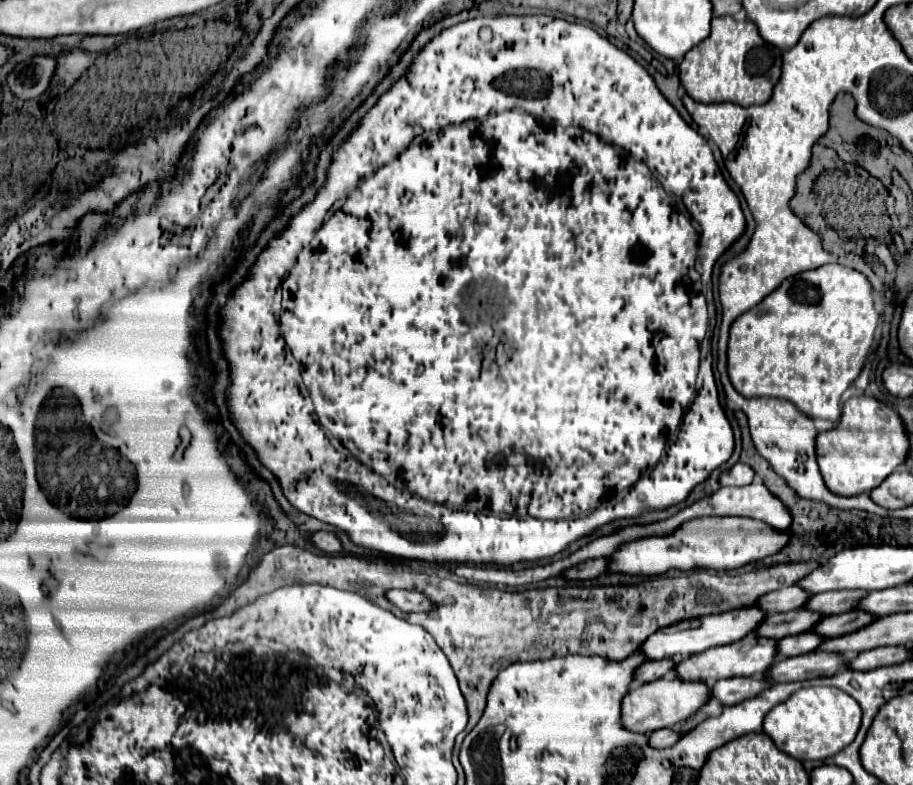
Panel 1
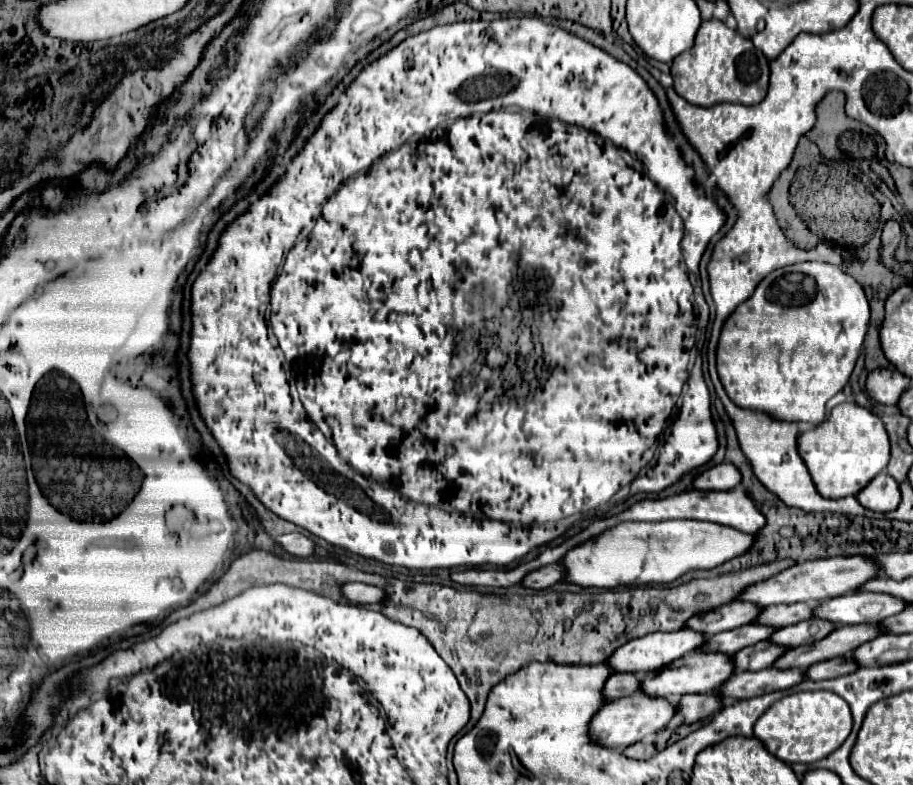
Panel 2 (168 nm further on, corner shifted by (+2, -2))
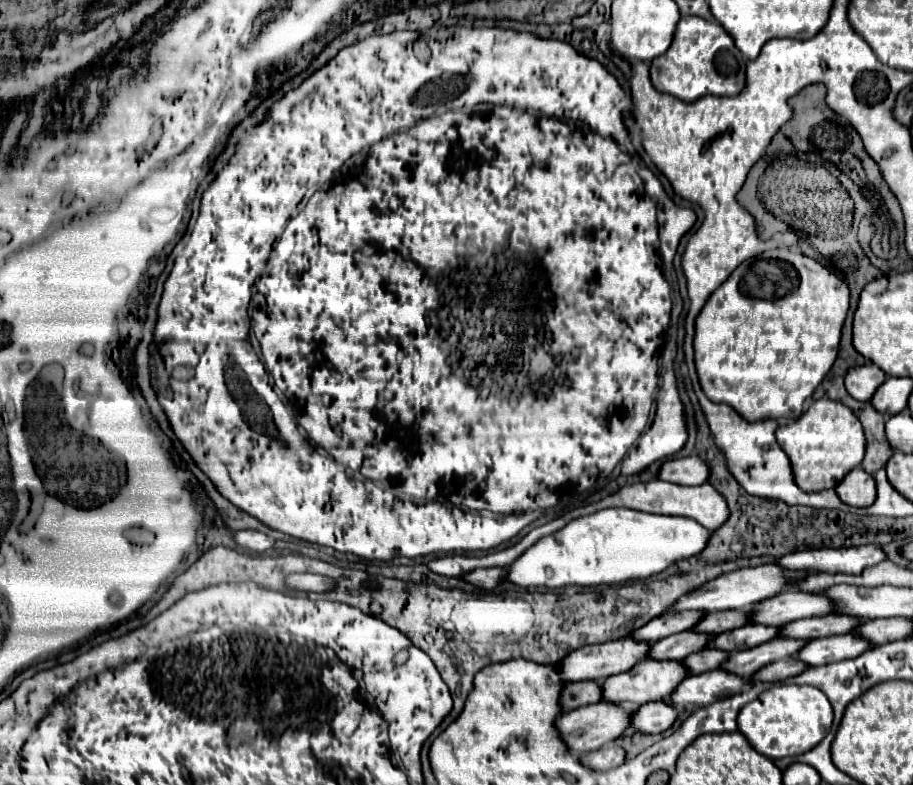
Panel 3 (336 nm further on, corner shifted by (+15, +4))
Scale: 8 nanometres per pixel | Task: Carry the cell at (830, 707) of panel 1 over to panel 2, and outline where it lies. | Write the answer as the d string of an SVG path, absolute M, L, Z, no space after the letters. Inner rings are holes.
M802 691L776 701L754 725L754 735L784 763L814 763L836 751L852 729L852 713L846 701L830 691Z

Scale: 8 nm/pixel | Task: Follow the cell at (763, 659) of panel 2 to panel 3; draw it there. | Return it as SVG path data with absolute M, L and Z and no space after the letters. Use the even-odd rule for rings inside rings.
M707 647L705 651L699 651L699 653L685 657L683 665L689 669L691 675L697 675L697 673L703 673L703 671L719 669L725 663L725 659L729 659L729 653L725 653L721 649Z

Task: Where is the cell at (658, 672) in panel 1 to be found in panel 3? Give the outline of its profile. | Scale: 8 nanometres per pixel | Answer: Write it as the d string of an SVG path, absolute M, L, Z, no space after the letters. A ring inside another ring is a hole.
M579 681L579 683L567 683L561 693L561 709L563 713L577 709L587 703L601 701L601 683L597 681Z

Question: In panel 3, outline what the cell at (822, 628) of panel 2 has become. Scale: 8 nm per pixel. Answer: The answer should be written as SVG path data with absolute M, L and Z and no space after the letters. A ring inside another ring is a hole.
M747 625L747 627L739 627L733 631L725 631L721 635L717 635L713 639L713 643L709 643L709 647L715 649L723 649L723 651L743 651L743 649L751 649L757 647L769 639L779 637L781 627L765 627L765 625Z

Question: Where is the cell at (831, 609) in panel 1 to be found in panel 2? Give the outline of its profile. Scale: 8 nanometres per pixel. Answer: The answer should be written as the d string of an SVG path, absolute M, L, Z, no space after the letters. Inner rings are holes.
M794 603L794 605L770 605L764 607L754 623L758 625L770 625L774 629L782 629L788 625L796 625L804 619L812 617L812 607L806 603Z

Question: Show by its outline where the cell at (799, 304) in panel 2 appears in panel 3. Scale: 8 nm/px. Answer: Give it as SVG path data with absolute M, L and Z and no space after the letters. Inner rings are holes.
M769 249L757 257L747 259L745 263L741 263L731 277L717 289L713 291L713 295L709 297L709 303L703 307L703 311L699 313L697 321L695 321L695 367L701 379L701 387L705 391L705 395L713 401L713 403L725 403L731 405L735 411L739 411L743 415L743 419L749 421L761 421L761 419L797 419L803 413L803 403L805 399L817 389L817 385L827 377L829 369L833 367L835 359L837 359L837 351L839 351L839 341L841 341L841 329L845 323L845 317L849 313L849 287L845 281L841 281L837 275L833 275L829 269L825 269L821 263L817 263L811 257L805 257L801 253L789 251L789 249Z

